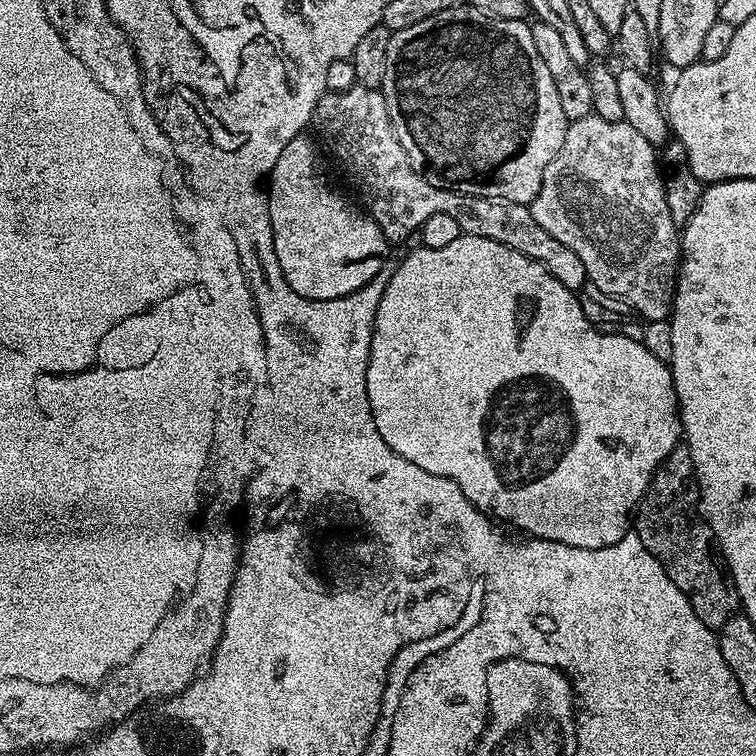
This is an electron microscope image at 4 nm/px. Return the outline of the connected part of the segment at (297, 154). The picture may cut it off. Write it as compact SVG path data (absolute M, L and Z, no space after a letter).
M308 134L290 138L282 154L278 154L278 162L266 184L268 223L274 234L274 254L278 254L278 266L282 266L282 274L290 290L294 290L301 300L337 300L362 290L366 282L370 282L384 269L389 263L390 242L367 211L361 210L355 203L352 205L328 181L324 160L316 149L317 141L313 140Z

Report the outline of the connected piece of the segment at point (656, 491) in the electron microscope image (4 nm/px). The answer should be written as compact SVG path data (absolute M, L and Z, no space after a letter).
M676 447L660 463L640 500L634 528L642 538L642 546L646 546L648 553L664 567L670 582L686 594L690 606L694 606L694 614L698 614L708 628L719 630L728 619L737 615L740 595L721 553L714 550L716 537L700 510L700 485L696 483L688 447Z

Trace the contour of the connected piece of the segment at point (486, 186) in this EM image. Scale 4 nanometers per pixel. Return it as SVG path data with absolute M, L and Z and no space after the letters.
M462 2L457 8L442 10L442 14L434 14L434 18L425 18L414 26L406 26L406 30L393 32L390 46L386 50L386 78L382 91L398 142L402 142L402 150L406 150L414 171L422 174L426 182L439 188L448 188L451 192L461 192L464 196L502 198L506 202L531 205L542 186L546 166L554 162L558 150L562 150L562 142L566 142L566 130L570 123L566 114L562 114L562 102L558 98L556 82L557 77L552 76L550 70L546 70L546 62L542 62L538 50L534 47L531 23L524 20L496 20L479 12L470 3Z

